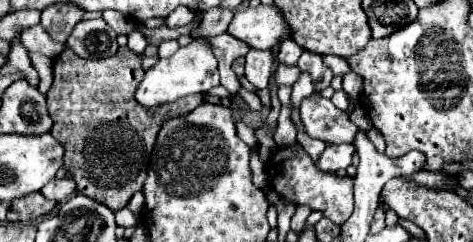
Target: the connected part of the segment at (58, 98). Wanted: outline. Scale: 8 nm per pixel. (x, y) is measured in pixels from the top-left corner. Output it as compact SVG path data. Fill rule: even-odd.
M66 48L54 60L54 84L46 94L48 114L54 122L52 134L66 148L64 166L74 176L78 192L114 212L122 210L128 200L142 190L162 122L184 116L202 104L200 94L190 94L156 110L138 106L138 102L134 102L134 90L144 78L140 60L142 56L130 48L120 48L114 56L102 60L84 60Z

